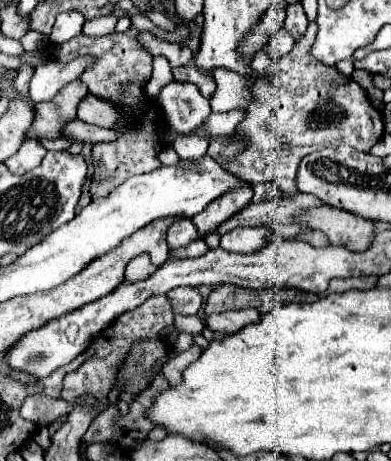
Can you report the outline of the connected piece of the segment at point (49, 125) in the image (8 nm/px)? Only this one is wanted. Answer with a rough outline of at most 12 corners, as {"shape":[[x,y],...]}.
{"shape":[[74,80],[50,102],[36,104],[26,140],[56,140],[88,94]]}

